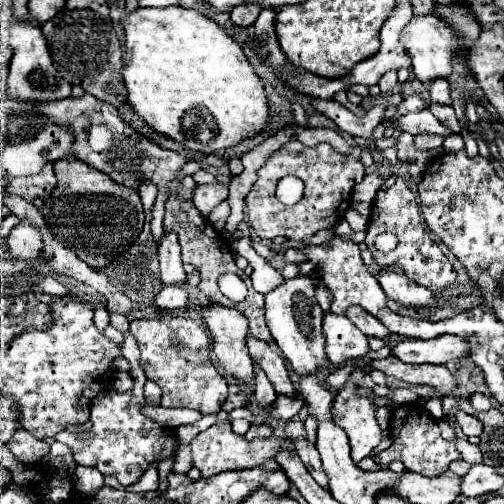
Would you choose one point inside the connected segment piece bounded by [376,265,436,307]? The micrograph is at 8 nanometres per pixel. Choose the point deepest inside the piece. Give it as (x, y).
(393, 280)

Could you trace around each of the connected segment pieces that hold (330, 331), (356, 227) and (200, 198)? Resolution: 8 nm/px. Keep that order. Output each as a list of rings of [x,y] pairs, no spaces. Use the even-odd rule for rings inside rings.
[[[326,313],[322,331],[326,337],[326,357],[334,365],[340,365],[348,359],[364,357],[370,351],[368,337],[344,315]]]
[[[348,209],[346,215],[344,215],[344,219],[348,221],[348,225],[350,225],[352,231],[364,231],[366,225],[368,225],[368,219],[362,217],[362,215],[360,215],[358,211],[354,211],[354,209]]]
[[[214,183],[214,185],[196,185],[194,189],[194,207],[200,213],[210,213],[218,203],[228,199],[228,187]]]

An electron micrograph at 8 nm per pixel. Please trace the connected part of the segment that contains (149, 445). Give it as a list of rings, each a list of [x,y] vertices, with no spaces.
[[[112,315],[110,317],[110,325],[114,329],[118,329],[120,333],[124,333],[124,343],[122,343],[122,351],[124,357],[132,357],[132,377],[134,377],[134,387],[126,393],[118,393],[118,391],[107,390],[104,395],[98,395],[92,401],[92,433],[94,437],[91,439],[81,439],[75,433],[63,430],[60,435],[56,435],[58,441],[66,443],[72,451],[72,457],[76,461],[76,465],[84,465],[84,467],[94,467],[98,469],[102,475],[114,475],[124,487],[136,483],[146,469],[160,461],[162,457],[162,449],[164,455],[168,455],[168,443],[172,443],[172,453],[174,453],[174,437],[168,429],[162,429],[154,419],[146,417],[142,413],[144,407],[144,383],[146,373],[140,365],[140,349],[136,339],[130,335],[130,321],[124,315]]]

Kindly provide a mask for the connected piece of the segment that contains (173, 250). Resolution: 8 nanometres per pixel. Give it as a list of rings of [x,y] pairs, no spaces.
[[[164,233],[158,243],[158,259],[160,259],[160,281],[164,285],[176,285],[184,281],[186,273],[182,269],[180,245],[176,233]]]

